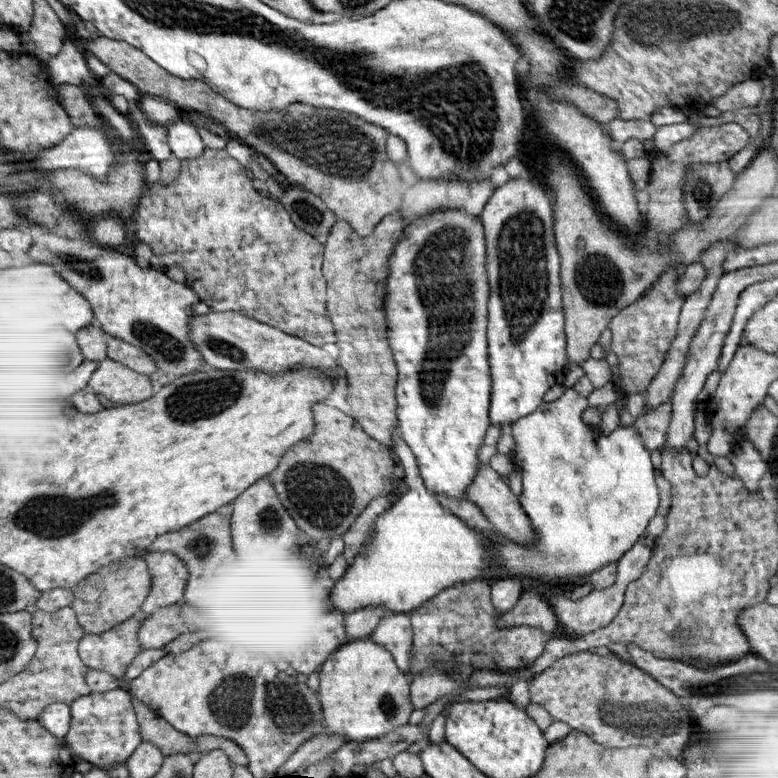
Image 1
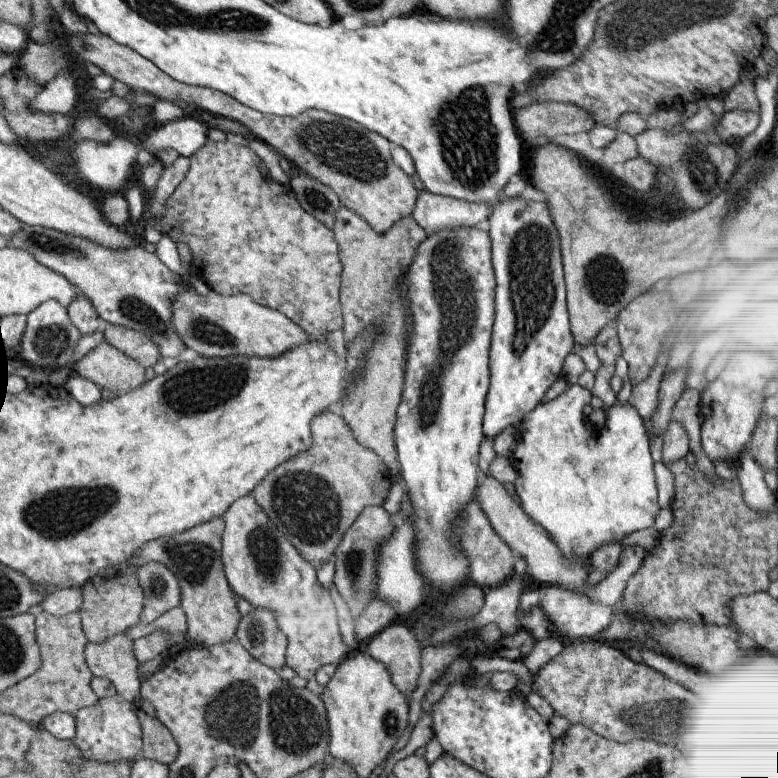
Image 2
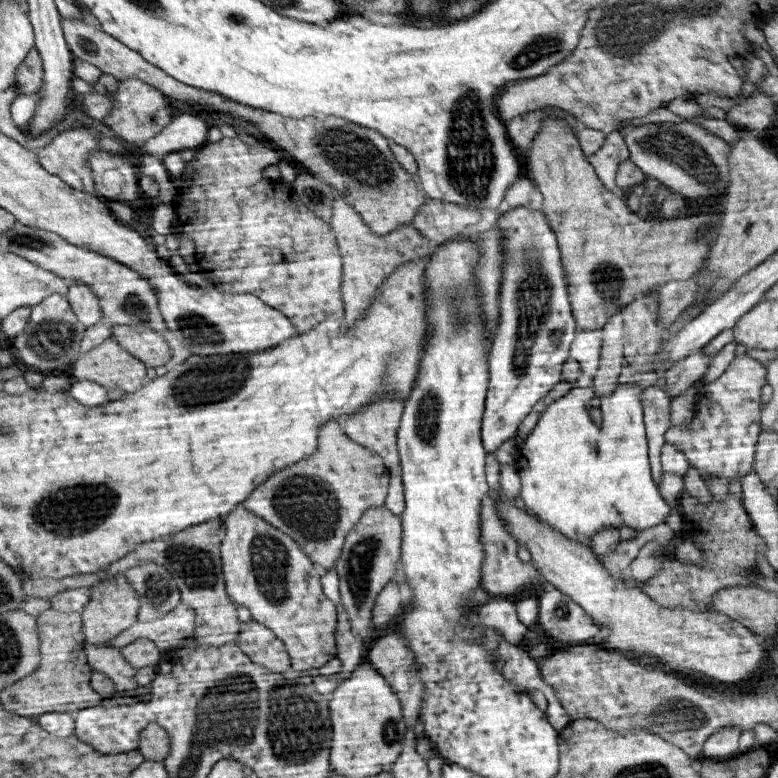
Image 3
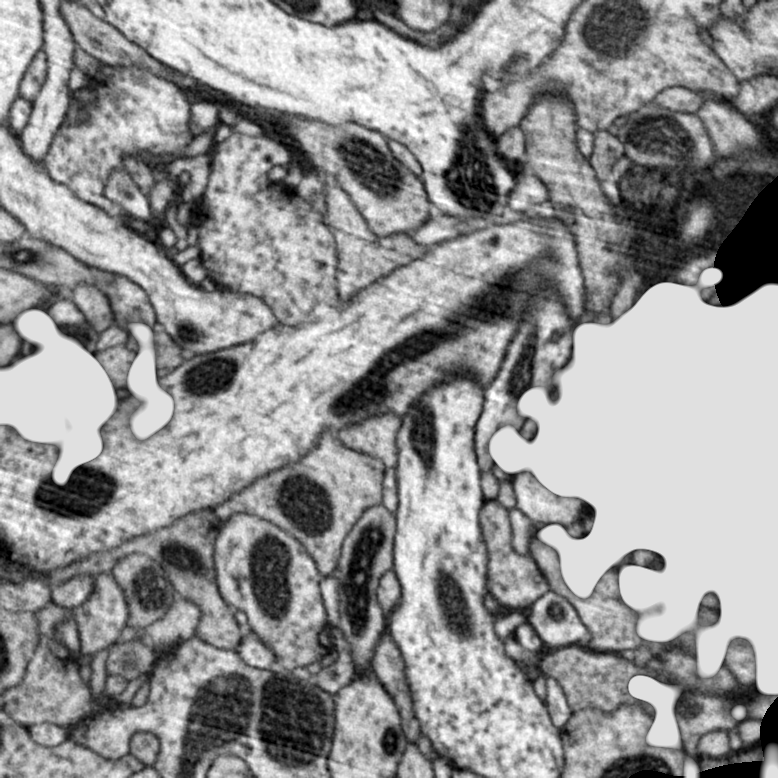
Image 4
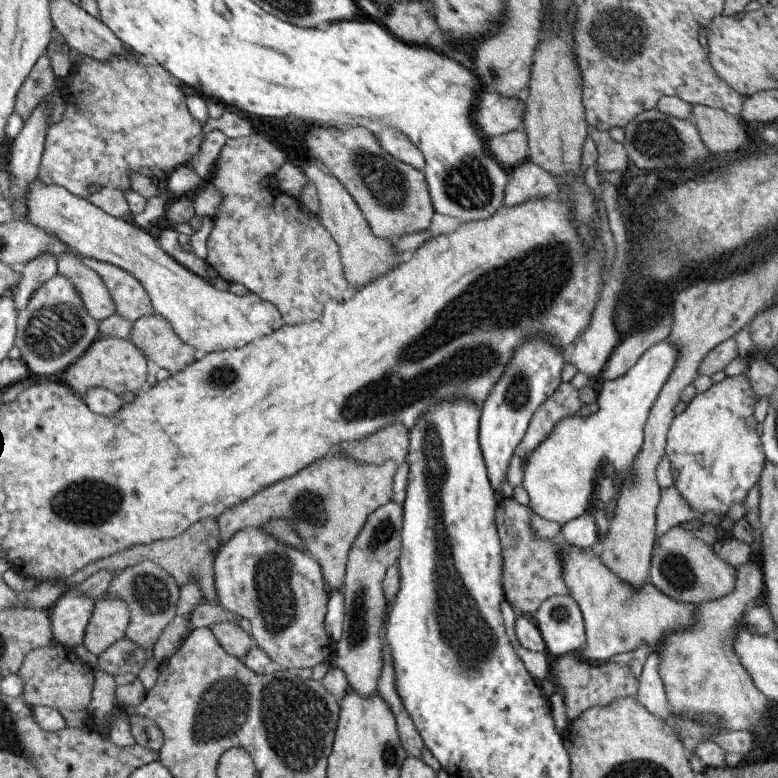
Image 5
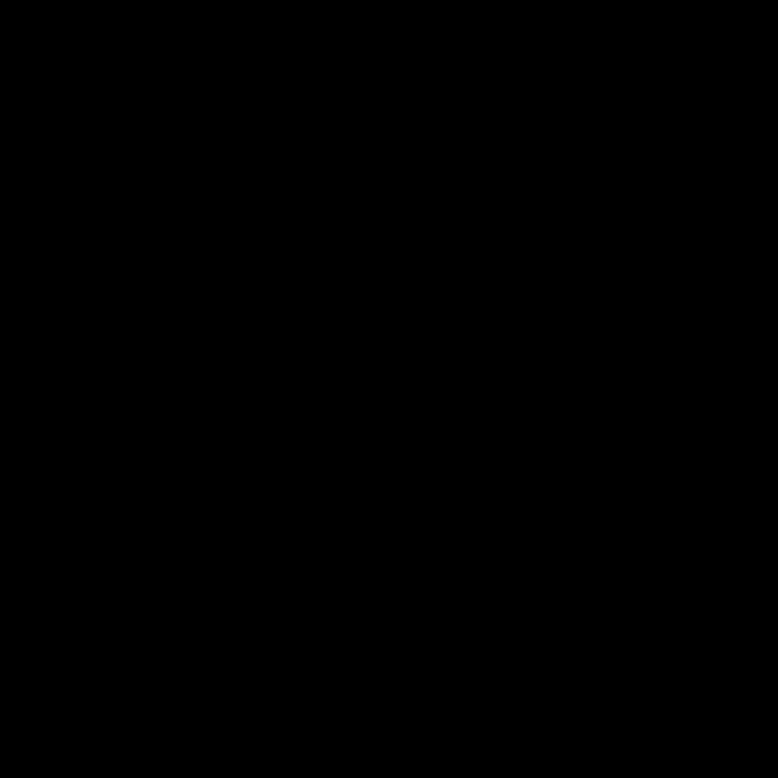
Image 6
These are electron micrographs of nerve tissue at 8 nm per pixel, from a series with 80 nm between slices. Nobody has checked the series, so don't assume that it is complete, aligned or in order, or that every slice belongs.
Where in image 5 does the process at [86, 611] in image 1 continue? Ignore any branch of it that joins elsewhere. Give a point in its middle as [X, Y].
[109, 619]

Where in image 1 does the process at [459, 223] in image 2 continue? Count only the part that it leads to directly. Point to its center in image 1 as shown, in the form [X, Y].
[418, 202]

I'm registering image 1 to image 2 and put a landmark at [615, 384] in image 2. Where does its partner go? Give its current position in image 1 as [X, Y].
[615, 389]

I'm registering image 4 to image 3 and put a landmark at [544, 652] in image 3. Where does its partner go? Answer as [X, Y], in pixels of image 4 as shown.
[542, 650]

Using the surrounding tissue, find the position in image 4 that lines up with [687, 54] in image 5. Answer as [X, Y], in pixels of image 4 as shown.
[681, 45]

